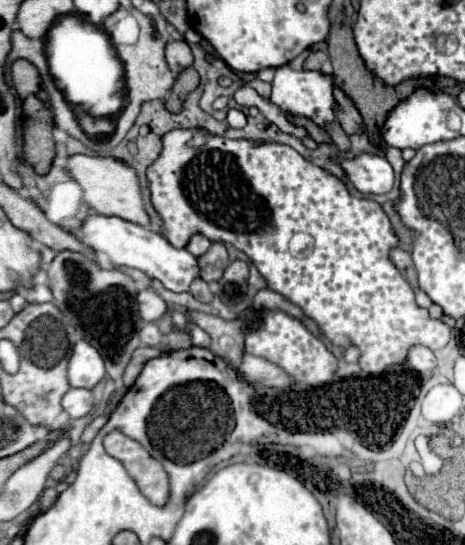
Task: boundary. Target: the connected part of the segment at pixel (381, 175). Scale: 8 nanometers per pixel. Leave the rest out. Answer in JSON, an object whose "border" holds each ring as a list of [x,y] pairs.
{"border":[[[361,153],[359,157],[347,159],[343,155],[333,157],[337,165],[347,173],[353,187],[361,193],[389,193],[395,183],[395,173],[383,155]]]}

